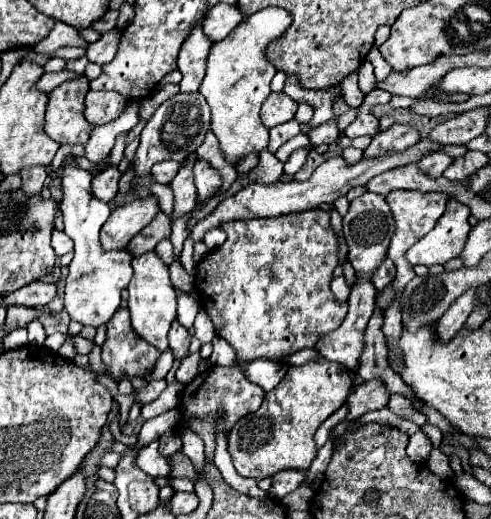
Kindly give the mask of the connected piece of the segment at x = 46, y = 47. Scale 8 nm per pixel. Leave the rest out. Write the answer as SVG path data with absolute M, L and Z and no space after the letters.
M55 21L55 27L49 31L49 35L47 35L43 41L39 41L39 43L35 45L33 51L37 51L37 53L47 53L47 55L49 55L49 53L53 53L55 49L65 47L65 45L85 47L87 43L81 39L81 35L79 35L75 29L63 25L61 21Z

